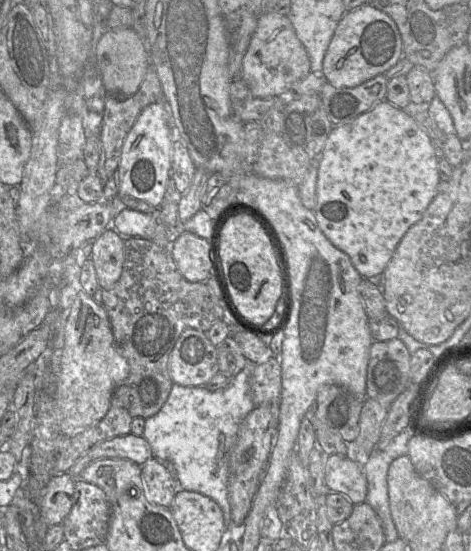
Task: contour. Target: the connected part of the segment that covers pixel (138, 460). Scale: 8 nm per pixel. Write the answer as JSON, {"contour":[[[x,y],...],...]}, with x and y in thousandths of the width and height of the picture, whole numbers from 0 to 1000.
{"contour":[[[270,788],[221,799],[172,828],[144,855],[159,869],[193,840],[214,833],[268,833],[295,846],[325,829],[323,815],[304,791]]]}

